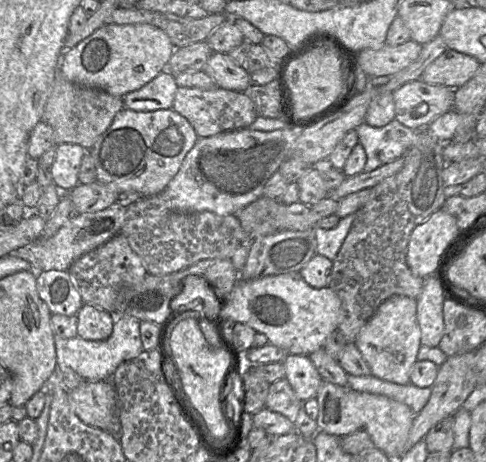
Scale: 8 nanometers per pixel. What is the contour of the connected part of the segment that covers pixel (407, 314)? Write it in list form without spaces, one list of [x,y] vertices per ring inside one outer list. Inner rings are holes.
[[[394,295],[382,302],[360,330],[355,345],[371,369],[371,375],[399,385],[410,383],[412,368],[421,347],[416,299]]]

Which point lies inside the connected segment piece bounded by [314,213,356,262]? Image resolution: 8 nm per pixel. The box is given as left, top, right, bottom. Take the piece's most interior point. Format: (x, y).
(328, 241)

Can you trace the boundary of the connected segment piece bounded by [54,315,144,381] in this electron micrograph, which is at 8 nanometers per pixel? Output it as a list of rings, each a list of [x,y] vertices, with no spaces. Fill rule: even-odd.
[[[115,315],[115,323],[110,337],[103,341],[91,341],[79,336],[62,338],[54,335],[57,365],[66,365],[89,381],[109,380],[117,367],[136,358],[143,351],[140,335],[140,320],[129,315]]]

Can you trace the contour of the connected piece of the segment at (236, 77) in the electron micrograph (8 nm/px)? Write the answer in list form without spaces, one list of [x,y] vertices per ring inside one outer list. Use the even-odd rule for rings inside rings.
[[[214,52],[203,71],[223,89],[244,92],[252,84],[248,70],[236,64],[228,53]]]

